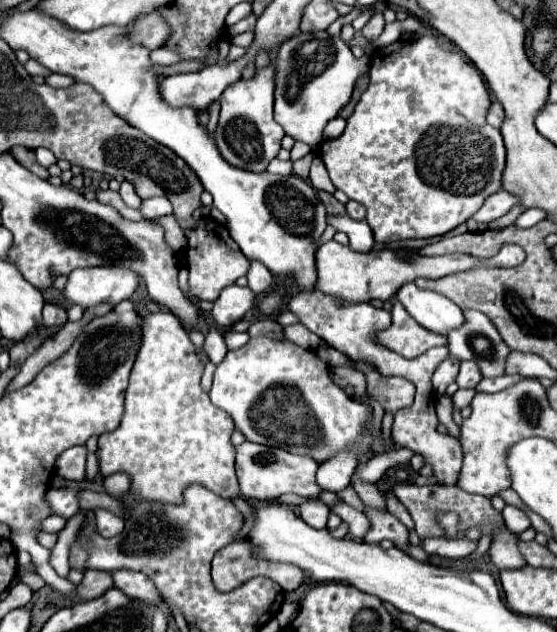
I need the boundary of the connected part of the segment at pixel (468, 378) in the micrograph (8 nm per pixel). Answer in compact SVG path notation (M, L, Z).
M461 361L461 369L459 369L459 375L457 375L459 387L473 389L481 379L483 379L483 375L479 373L479 367L475 365L475 361Z

